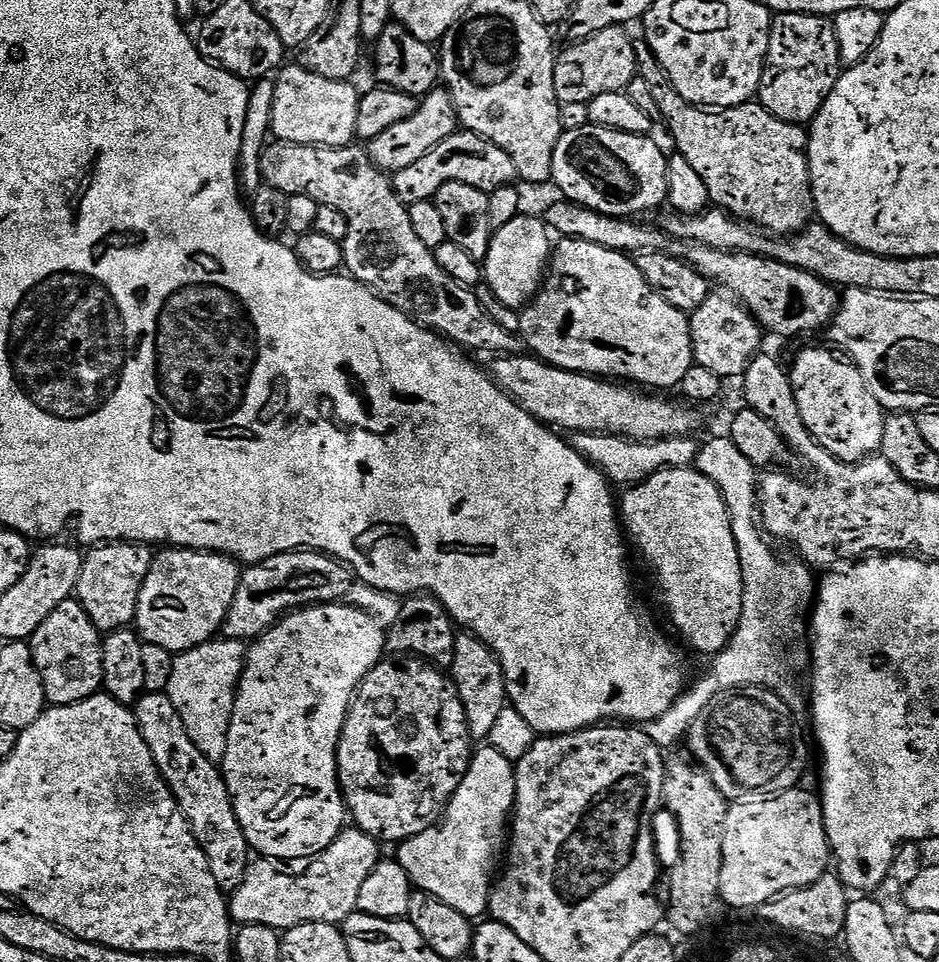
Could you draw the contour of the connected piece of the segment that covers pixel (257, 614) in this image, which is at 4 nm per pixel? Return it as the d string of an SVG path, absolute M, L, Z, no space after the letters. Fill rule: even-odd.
M283 552L263 560L261 564L245 567L240 574L238 594L234 594L230 614L226 614L224 619L223 639L251 642L263 632L269 632L279 620L295 609L343 601L352 583L352 569L325 552Z

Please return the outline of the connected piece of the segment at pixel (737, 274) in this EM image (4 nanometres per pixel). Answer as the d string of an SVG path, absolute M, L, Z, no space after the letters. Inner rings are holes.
M563 198L557 201L557 204L549 206L548 216L546 215L546 223L557 237L594 242L598 246L606 246L606 250L625 254L664 252L667 256L684 260L694 270L698 270L702 278L735 296L758 321L765 333L773 332L776 336L804 336L807 332L818 331L819 328L821 331L827 329L840 309L841 289L801 268L765 256L727 252L702 246L700 242L686 242L674 238L660 226L651 228L648 224L636 224L640 222L632 218L604 216Z

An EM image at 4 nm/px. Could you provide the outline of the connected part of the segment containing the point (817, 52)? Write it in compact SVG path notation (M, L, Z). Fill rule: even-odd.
M781 12L772 21L766 65L766 76L770 82L761 84L758 103L779 120L807 125L816 117L818 110L822 110L826 98L840 81L841 71L836 25L829 17Z

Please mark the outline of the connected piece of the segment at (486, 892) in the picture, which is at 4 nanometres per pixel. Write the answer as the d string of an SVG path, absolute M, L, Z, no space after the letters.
M490 746L477 747L472 753L472 760L468 763L468 769L458 790L452 795L442 813L442 819L433 823L432 827L422 834L403 841L397 847L400 849L394 852L395 859L400 861L402 870L406 870L406 874L419 891L430 893L434 898L446 902L446 906L454 906L458 914L469 918L477 918L476 916L480 915L483 917L488 912L488 899L492 896L494 873L497 871L496 859L499 856L501 859L505 851L506 837L510 832L510 817L515 807L516 770L513 761L507 760Z

